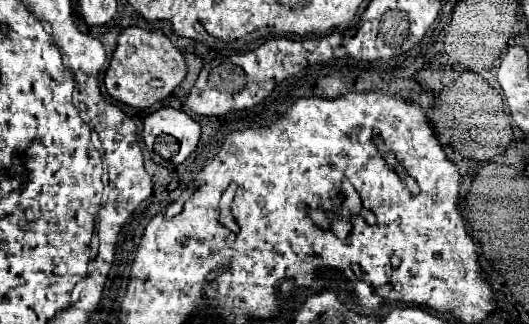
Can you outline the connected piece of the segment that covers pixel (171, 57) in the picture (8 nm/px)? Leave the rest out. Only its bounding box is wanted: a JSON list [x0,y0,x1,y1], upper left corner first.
[104,27,186,109]

